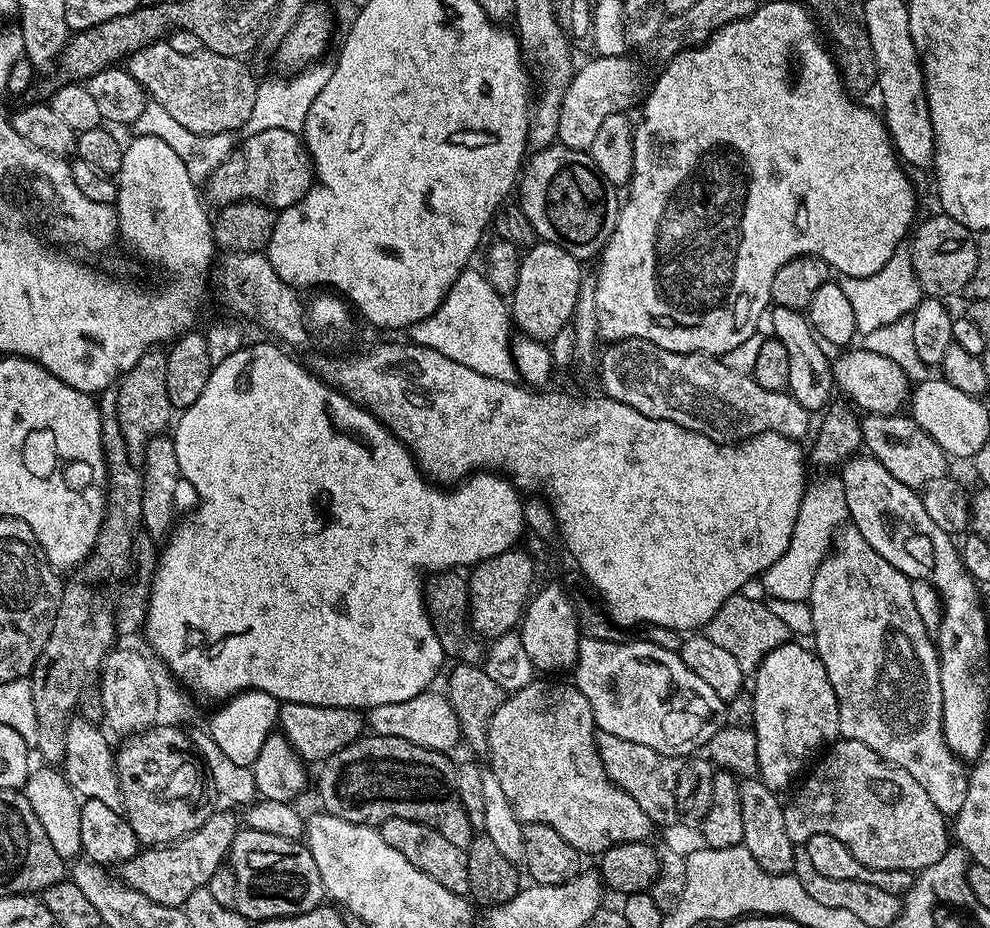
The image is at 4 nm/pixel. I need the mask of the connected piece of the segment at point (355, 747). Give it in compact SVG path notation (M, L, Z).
M364 734L338 750L332 757L319 765L320 777L316 780L316 792L320 795L320 804L325 813L337 816L351 824L367 824L378 826L392 818L413 820L433 828L446 842L454 842L462 850L472 843L474 829L468 821L466 810L460 804L460 795L456 793L452 783L454 780L454 764L442 752L435 752L422 746L414 746L414 742L406 742L400 738Z

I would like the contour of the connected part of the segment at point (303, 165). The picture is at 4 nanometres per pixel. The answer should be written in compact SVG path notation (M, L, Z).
M262 130L261 133L249 135L235 145L233 151L224 162L206 181L206 196L216 203L216 206L233 204L239 200L253 200L259 204L265 204L270 209L279 210L294 206L310 190L314 183L314 169L312 159L308 157L308 150L304 147L304 141L297 134L289 130Z

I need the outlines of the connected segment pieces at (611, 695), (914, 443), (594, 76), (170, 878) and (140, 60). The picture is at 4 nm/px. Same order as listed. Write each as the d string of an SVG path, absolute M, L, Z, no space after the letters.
M628 638L623 642L581 639L574 674L574 683L582 694L586 694L586 702L590 702L592 717L600 732L614 734L614 738L624 738L626 742L636 742L663 756L688 758L699 753L696 751L699 748L701 751L726 724L725 700L714 694L714 689L702 682L698 674L691 672L675 651L654 645L647 638Z
M908 414L865 415L860 420L860 438L867 455L882 462L882 466L886 466L886 470L890 470L890 474L894 474L894 478L898 478L898 482L906 486L923 490L936 480L943 480L949 475L950 457Z
M594 56L575 69L559 110L557 141L565 148L589 151L602 122L611 114L628 110L640 90L637 68L623 56Z
M213 811L207 822L186 838L167 846L145 847L134 858L119 865L119 879L129 888L138 890L138 894L146 894L146 898L162 906L181 907L186 898L194 894L194 890L207 886L214 870L225 863L226 857L232 851L232 839L236 837L237 831L237 817L235 820L228 812Z
M157 42L129 56L126 71L179 125L186 126L194 134L210 136L223 132L239 133L253 113L258 80L252 77L244 63L235 56L207 50L198 54L178 54L178 50L166 42Z

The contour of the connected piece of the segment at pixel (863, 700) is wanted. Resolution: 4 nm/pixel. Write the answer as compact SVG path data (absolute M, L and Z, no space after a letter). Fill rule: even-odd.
M848 526L836 533L832 542L832 551L824 557L824 561L818 566L818 570L814 574L814 582L812 589L808 595L807 603L812 605L812 617L814 618L814 651L819 656L822 666L826 670L826 678L830 678L830 686L834 686L834 694L838 698L838 722L840 723L840 736L846 740L857 740L866 746L870 746L870 750L874 750L880 755L881 760L886 760L896 767L906 770L906 774L910 774L910 778L914 778L914 782L918 782L922 786L922 790L926 790L926 794L930 794L930 802L934 802L934 806L938 806L938 810L946 818L954 818L962 810L962 802L966 802L966 790L968 789L968 775L959 756L955 756L948 748L947 742L944 740L944 731L942 730L942 682L940 681L940 655L936 652L936 646L930 630L922 622L922 618L918 614L918 610L914 607L914 594L912 593L913 581L908 579L906 574L902 574L898 570L894 570L894 566L890 566L890 562L886 562L886 558L882 558L882 554L878 554L874 550L874 546L870 546L870 542L866 542L866 538L862 538L862 534L858 534L858 530Z

